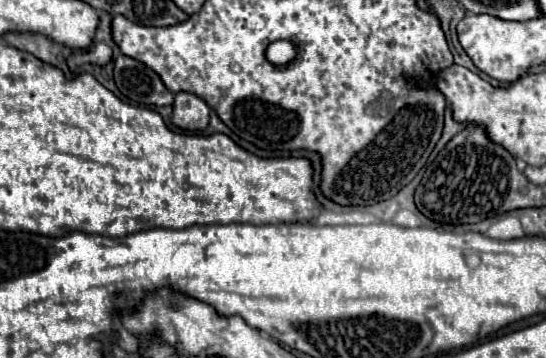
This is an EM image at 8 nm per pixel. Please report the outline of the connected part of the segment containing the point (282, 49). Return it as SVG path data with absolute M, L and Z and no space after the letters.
M274 41L266 47L266 59L272 65L286 65L294 59L294 55L296 55L296 49L290 41Z

